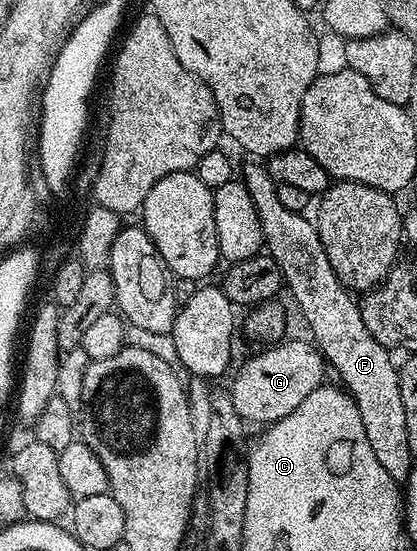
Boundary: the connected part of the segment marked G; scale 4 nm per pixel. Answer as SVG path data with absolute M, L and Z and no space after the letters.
M310 341L287 342L268 345L260 354L255 354L235 374L235 383L229 388L229 395L233 408L242 416L244 423L263 422L270 424L279 422L309 392L313 392L324 385L323 370L325 371L325 359L318 349Z

